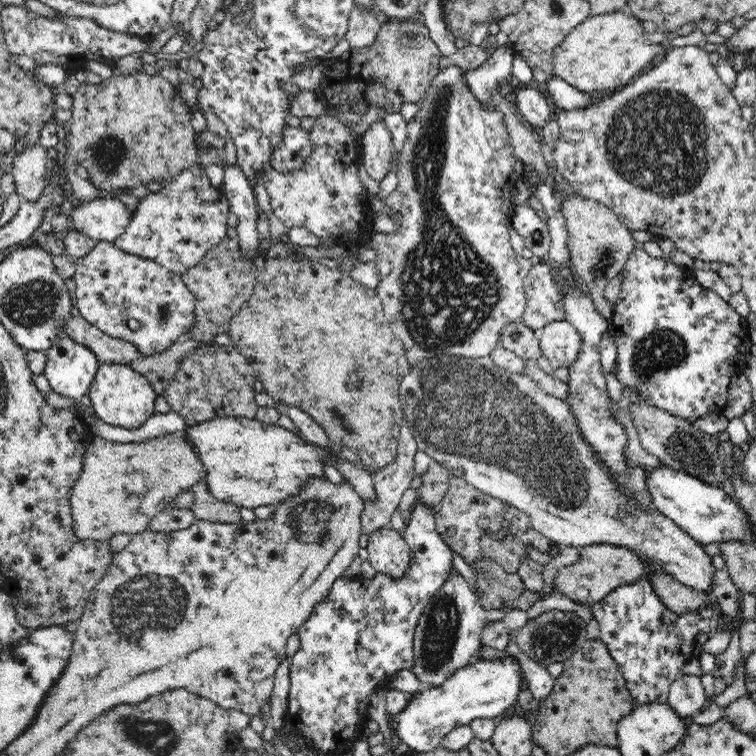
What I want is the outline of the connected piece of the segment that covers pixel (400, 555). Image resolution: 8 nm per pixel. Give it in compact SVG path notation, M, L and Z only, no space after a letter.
M387 526L372 532L369 540L367 549L371 565L390 579L404 578L412 556L402 534Z

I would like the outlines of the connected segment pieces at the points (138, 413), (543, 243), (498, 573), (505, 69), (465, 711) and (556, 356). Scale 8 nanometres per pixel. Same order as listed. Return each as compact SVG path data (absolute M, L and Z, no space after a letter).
M101 363L88 396L95 416L110 426L135 429L141 427L155 413L154 398L157 394L151 382L128 364Z
M526 202L513 205L510 222L511 226L524 237L526 245L534 256L544 259L552 246L552 235L546 220Z
M479 561L470 566L478 577L479 591L483 593L478 597L480 605L484 609L498 608L502 606L502 599L509 601L509 610L513 608L513 602L524 596L525 586L518 574L508 574L496 561Z
M500 46L487 64L476 70L464 71L467 88L476 96L486 111L494 111L495 89L512 78L513 59L516 52L510 46Z
M511 656L504 661L478 660L456 670L442 686L421 687L409 697L400 712L389 715L389 728L409 750L433 751L442 744L444 736L458 726L471 726L476 720L495 721L503 710L517 701L522 679L520 665Z
M568 321L552 322L546 329L539 330L540 350L554 369L570 368L580 358L582 337Z

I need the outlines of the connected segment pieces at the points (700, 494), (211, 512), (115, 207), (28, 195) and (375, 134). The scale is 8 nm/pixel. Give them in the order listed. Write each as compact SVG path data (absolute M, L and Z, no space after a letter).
M668 465L643 467L645 472L645 490L658 513L672 519L673 522L693 540L702 544L740 540L750 542L754 537L752 520L742 508L724 493L720 486L710 486L684 471L670 468Z
M206 481L191 486L194 501L191 511L195 519L210 523L240 523L240 509L237 504L216 500L208 490Z
M96 198L70 210L74 228L95 241L111 243L127 229L133 212L120 199Z
M36 142L14 158L15 190L24 198L25 204L40 200L45 190L46 160L49 157L46 149Z
M376 121L361 137L363 166L372 179L380 182L390 170L393 151L392 133L384 121Z

